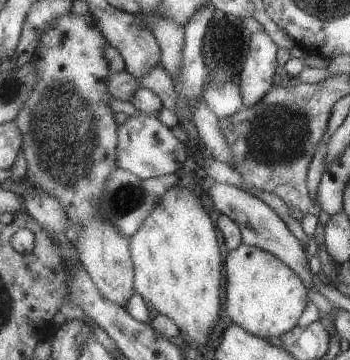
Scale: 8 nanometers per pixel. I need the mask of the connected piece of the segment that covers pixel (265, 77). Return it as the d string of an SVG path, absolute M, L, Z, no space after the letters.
M263 20L262 28L252 33L252 41L239 82L243 107L255 106L273 89L279 47L271 39L272 27Z

